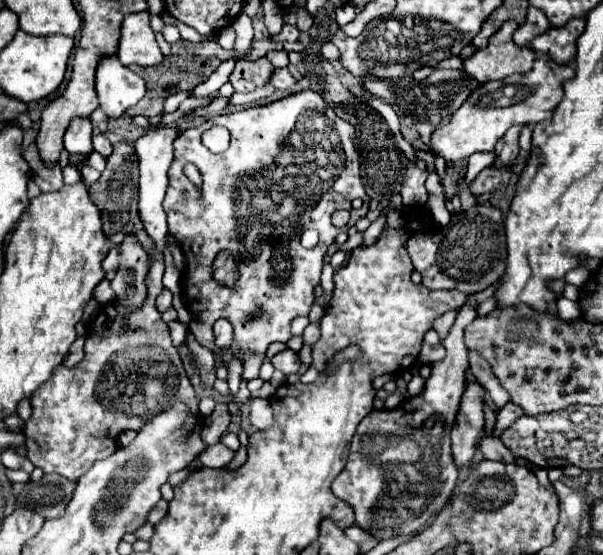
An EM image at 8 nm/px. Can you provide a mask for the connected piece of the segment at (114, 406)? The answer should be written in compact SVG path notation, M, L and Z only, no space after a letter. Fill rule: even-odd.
M150 257L148 275L146 275L146 299L140 307L128 307L124 303L108 303L100 309L96 319L90 325L86 335L86 355L82 363L68 369L60 365L50 383L42 385L32 397L32 417L26 421L24 435L26 435L26 449L28 459L34 467L40 467L44 473L58 473L70 481L78 481L86 469L96 459L110 457L118 449L118 435L124 431L140 431L154 415L160 411L172 409L176 403L184 403L190 415L198 413L198 399L194 395L192 383L186 377L184 365L180 361L178 349L172 345L168 325L160 319L154 303L158 293L164 289L162 275L164 275L164 261Z

